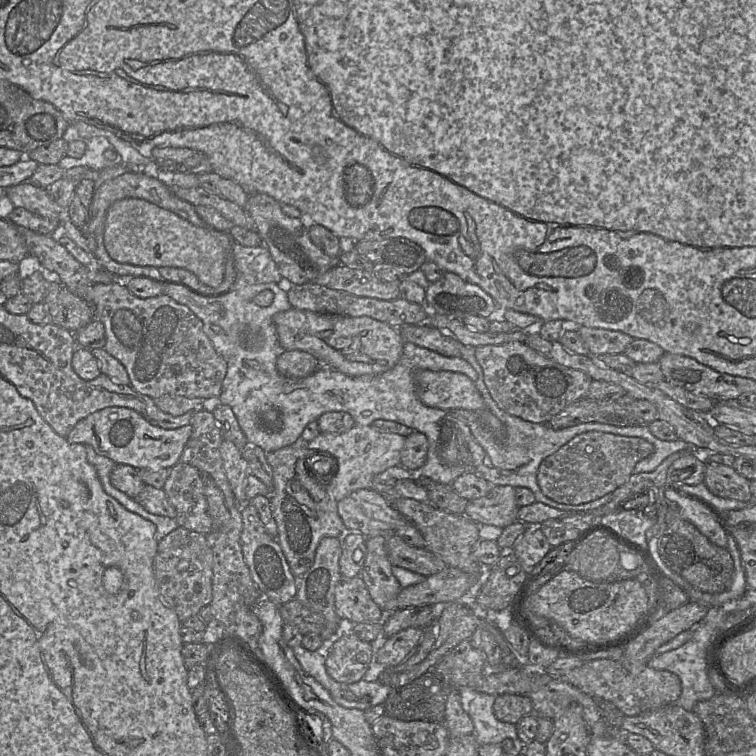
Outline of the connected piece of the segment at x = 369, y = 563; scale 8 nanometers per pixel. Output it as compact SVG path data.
M366 538L366 556L359 577L365 582L373 601L391 614L397 609L397 596L402 587L392 573L392 563L386 548L387 538Z

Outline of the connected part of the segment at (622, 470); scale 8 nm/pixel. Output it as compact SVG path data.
M584 432L541 462L537 482L542 493L558 503L577 505L591 502L626 483L634 474L635 465L653 452L654 446L643 438Z

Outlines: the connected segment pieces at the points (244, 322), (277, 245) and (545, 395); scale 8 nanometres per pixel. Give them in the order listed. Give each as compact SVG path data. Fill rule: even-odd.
M163 282L163 292L186 305L202 321L204 332L214 349L227 362L227 374L219 398L222 404L232 409L249 444L262 448L266 453L273 452L294 444L304 428L322 414L345 412L361 426L372 426L375 420L383 419L425 434L428 453L424 465L415 472L419 477L451 485L458 476L472 471L463 464L449 466L443 463L438 454L438 422L441 419L451 421L461 434L462 427L453 417L446 415L445 409L423 404L416 388L416 374L420 370L459 372L475 382L478 378L476 370L461 356L446 357L405 341L397 364L381 374L350 376L321 366L306 378L290 379L282 376L276 366L277 359L285 350L279 344L273 318L277 313L292 308L287 292L277 283L248 285L231 289L222 295L204 296L183 284ZM266 290L273 292L273 302L269 306L260 307L255 304L254 298ZM270 409L277 409L281 414L282 428L279 431L271 431L263 424L262 415Z
M249 191L248 200L243 208L253 219L255 223L255 231L259 235L261 243L268 249L282 277L288 279L294 285L302 285L313 282L316 278L340 264L338 259L329 257L312 242L308 233L308 228L310 225L317 223L308 222L306 219L304 219L304 217L293 218L286 215L282 211L280 203L273 197L265 193Z
M523 342L475 347L484 383L497 406L506 413L534 423L548 421L570 404L586 398L592 378L563 366Z

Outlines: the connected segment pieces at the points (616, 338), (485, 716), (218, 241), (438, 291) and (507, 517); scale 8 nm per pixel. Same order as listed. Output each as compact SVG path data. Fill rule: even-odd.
M575 327L593 357L623 354L633 338L629 335L601 328Z
M473 687L459 688L460 702L475 727L479 744L500 744L505 739L518 739L516 724L498 720L493 712L495 695L475 690Z
M137 198L118 200L109 207L103 241L108 254L117 262L183 268L210 287L218 287L223 281L235 243L229 231L195 226L170 210Z
M445 272L439 280L430 283L425 291L428 310L448 318L488 317L498 307L481 287L464 281L452 272Z
M492 486L484 497L468 500L464 515L479 525L505 528L518 521L513 486Z

